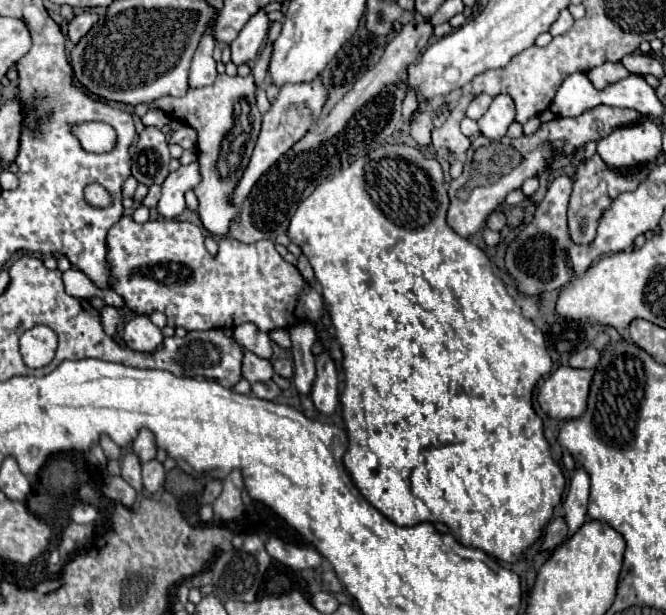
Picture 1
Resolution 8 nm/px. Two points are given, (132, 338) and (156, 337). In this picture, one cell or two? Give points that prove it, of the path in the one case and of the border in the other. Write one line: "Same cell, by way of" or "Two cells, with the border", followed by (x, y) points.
Same cell, by way of (147, 344)

